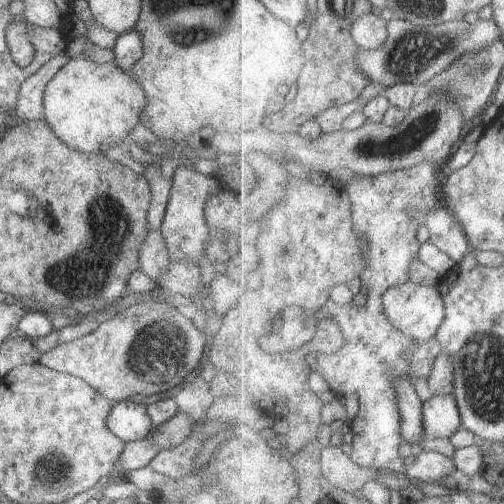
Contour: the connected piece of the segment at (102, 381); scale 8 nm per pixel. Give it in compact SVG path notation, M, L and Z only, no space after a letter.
M168 298L168 304L145 300L120 310L94 332L43 352L39 363L82 378L111 401L128 401L135 394L152 396L166 392L178 386L200 364L206 348L206 336L177 309L174 299Z

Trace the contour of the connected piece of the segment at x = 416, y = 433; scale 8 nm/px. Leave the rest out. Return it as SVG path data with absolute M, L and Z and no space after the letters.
M402 377L396 384L397 397L402 413L405 440L418 444L425 436L425 401L420 398L416 386L408 377Z

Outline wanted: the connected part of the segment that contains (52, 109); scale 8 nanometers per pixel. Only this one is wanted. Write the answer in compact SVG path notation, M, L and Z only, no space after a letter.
M76 56L70 59L55 75L54 78L50 79L50 82L46 85L43 94L43 105L44 105L44 121L46 121L53 130L53 133L62 141L64 144L68 144L70 148L76 148L80 152L85 153L99 153L106 154L106 150L114 148L114 146L122 146L122 142L126 136L128 136L134 127L142 124L141 114L147 105L145 92L142 87L138 84L138 81L133 77L131 72L125 71L122 67L119 67L116 62L112 64L96 64L95 62L89 61L84 56Z

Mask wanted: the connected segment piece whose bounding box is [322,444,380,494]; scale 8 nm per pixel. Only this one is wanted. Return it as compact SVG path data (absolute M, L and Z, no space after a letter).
M332 444L323 450L322 460L325 477L351 493L362 492L369 482L380 477L376 469L358 464L353 455Z

